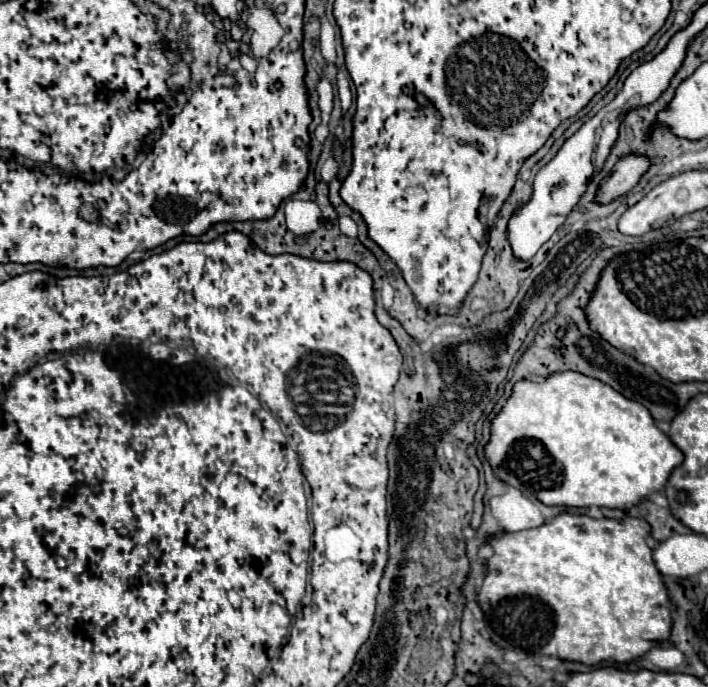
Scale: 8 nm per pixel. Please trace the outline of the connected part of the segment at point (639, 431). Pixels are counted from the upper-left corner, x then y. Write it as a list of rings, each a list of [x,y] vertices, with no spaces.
[[[562,371],[544,381],[516,383],[504,409],[492,421],[492,439],[486,445],[486,457],[506,485],[524,491],[524,495],[544,505],[598,505],[608,509],[630,509],[650,493],[662,491],[674,467],[684,461],[684,453],[656,427],[656,421],[644,405],[576,371]]]

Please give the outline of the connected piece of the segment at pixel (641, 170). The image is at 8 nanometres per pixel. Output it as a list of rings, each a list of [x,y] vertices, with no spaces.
[[[642,155],[622,157],[614,165],[612,173],[606,179],[602,179],[602,183],[594,195],[594,203],[606,205],[606,203],[612,203],[614,199],[626,195],[640,181],[640,177],[646,173],[648,167],[650,167],[650,161]]]

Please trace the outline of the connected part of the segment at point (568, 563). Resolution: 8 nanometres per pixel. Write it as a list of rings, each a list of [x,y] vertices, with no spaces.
[[[562,513],[556,519],[552,519],[552,523],[546,523],[544,527],[536,527],[536,529],[528,529],[528,531],[520,531],[520,533],[502,533],[502,537],[492,539],[490,543],[492,543],[494,555],[488,559],[490,573],[484,577],[484,583],[478,593],[480,609],[488,623],[490,639],[494,643],[498,643],[502,649],[520,649],[530,655],[534,655],[534,651],[536,651],[542,655],[552,655],[552,657],[558,657],[564,661],[578,661],[584,665],[598,665],[602,661],[632,663],[638,657],[646,655],[652,647],[666,641],[670,637],[670,629],[672,629],[672,615],[670,615],[672,609],[670,609],[668,589],[664,587],[660,571],[656,571],[656,565],[652,559],[652,549],[646,543],[648,535],[650,535],[650,525],[644,519],[626,517],[626,519],[618,521],[618,519],[592,519],[588,515]]]

